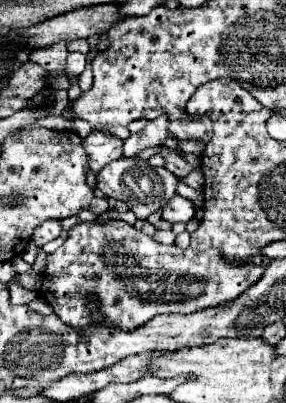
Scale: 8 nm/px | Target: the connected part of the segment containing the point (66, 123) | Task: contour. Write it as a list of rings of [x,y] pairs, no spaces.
[[[47,116],[45,118],[40,118],[37,120],[37,124],[40,127],[45,127],[48,129],[59,130],[59,131],[72,131],[73,120],[65,119],[60,116]]]

